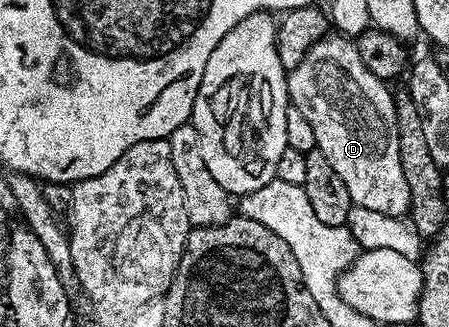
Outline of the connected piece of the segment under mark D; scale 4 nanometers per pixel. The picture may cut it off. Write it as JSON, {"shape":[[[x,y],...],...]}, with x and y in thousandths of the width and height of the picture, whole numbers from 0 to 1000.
{"shape":[[[757,101],[726,104],[666,187],[661,205],[641,220],[644,309],[684,358],[684,382],[702,394],[704,459],[737,492],[737,517],[755,529],[773,590],[782,590],[786,630],[826,639],[855,657],[900,661],[911,642],[915,587],[889,486],[889,394],[882,388],[878,281],[864,278],[862,254],[835,235],[800,174],[800,150],[784,116]]]}

